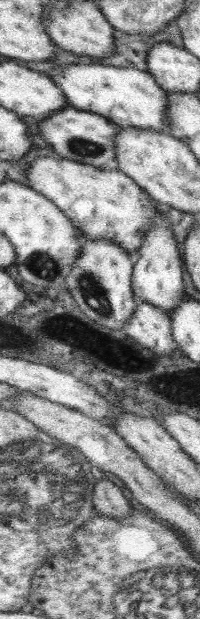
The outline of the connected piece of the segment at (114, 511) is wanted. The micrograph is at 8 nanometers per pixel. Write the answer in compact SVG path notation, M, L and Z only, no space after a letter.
M104 477L103 481L96 481L93 493L94 510L102 512L105 516L124 520L132 510L131 502L121 489L112 481Z

